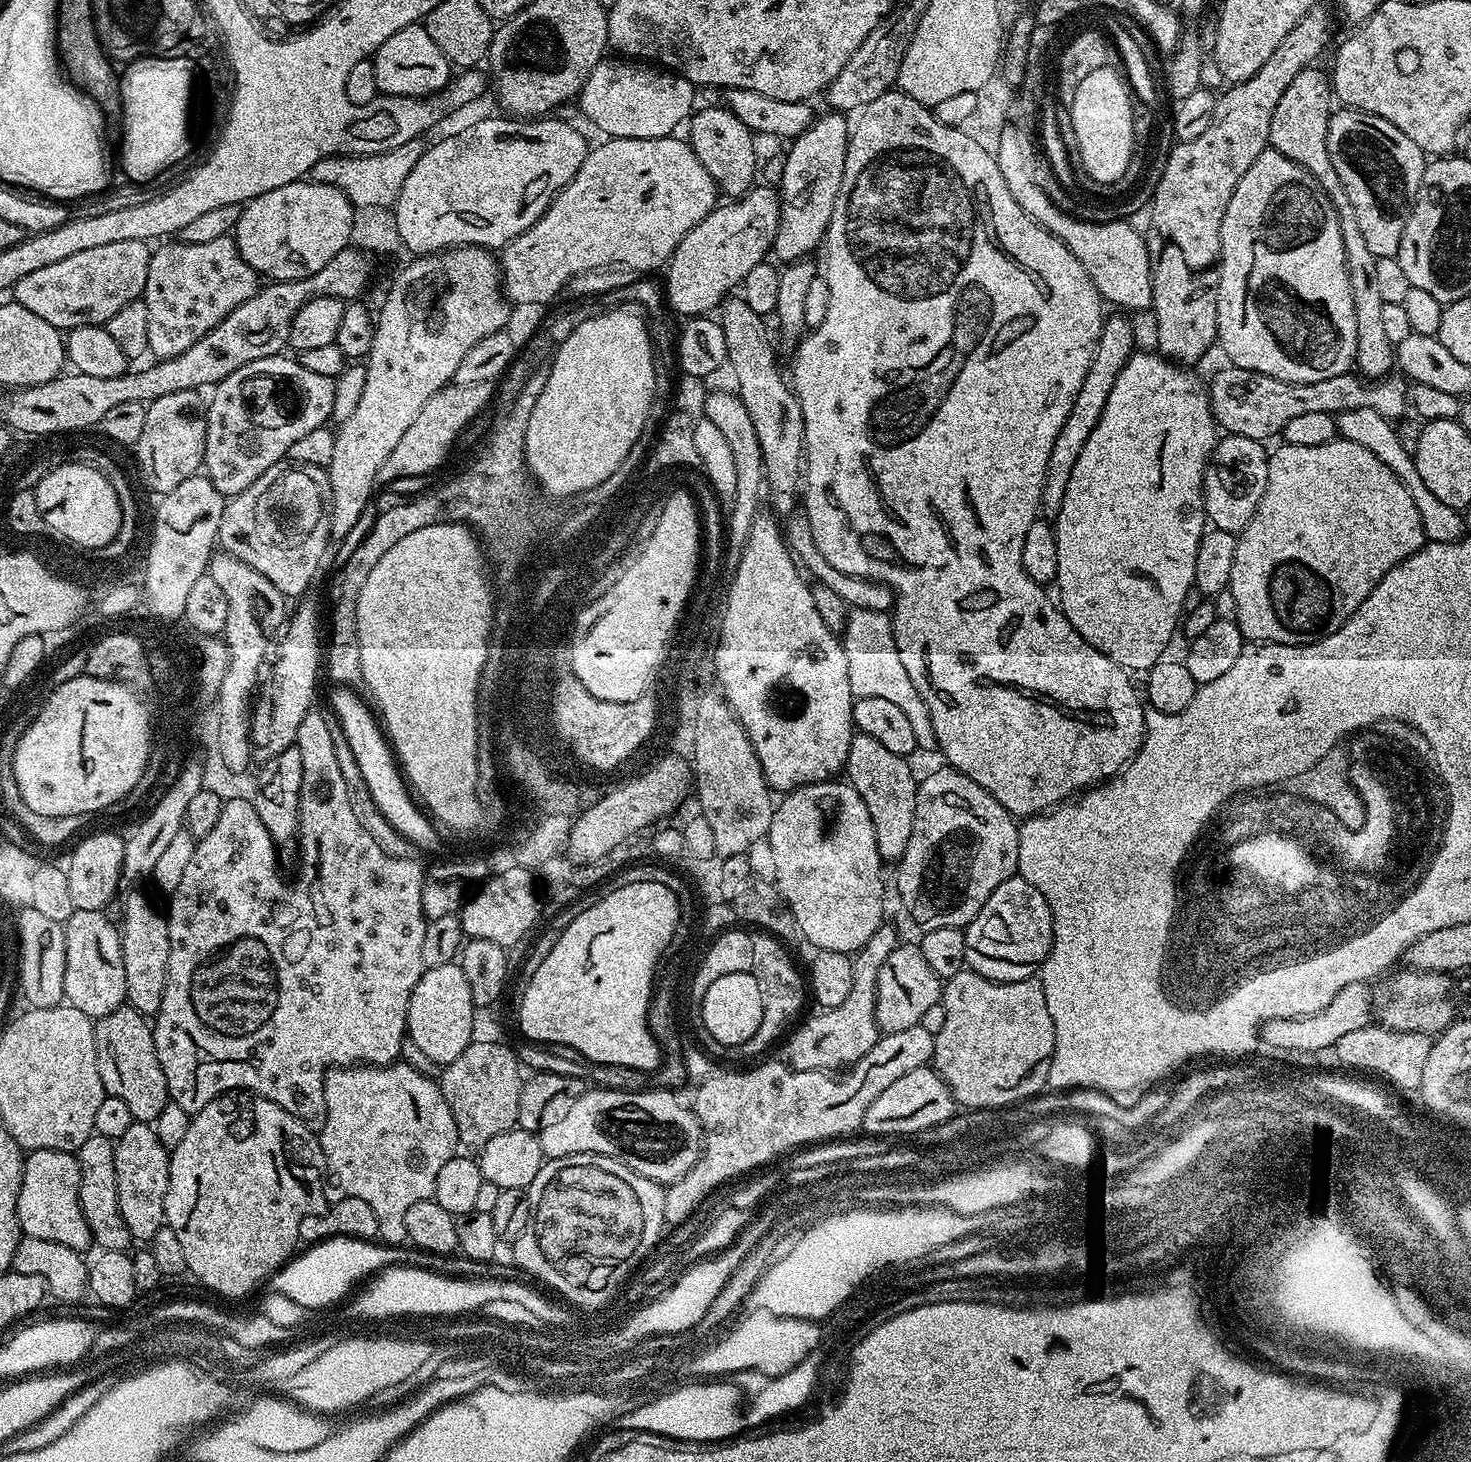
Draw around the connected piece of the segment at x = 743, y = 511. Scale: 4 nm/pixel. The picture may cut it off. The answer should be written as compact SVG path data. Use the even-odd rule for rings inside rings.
M709 391L704 403L703 419L714 422L718 430L722 430L726 443L734 457L734 470L738 483L734 486L734 494L730 501L732 513L726 516L726 560L734 566L740 560L740 551L744 549L746 538L750 534L750 526L761 509L762 493L765 491L764 467L762 466L762 446L758 446L758 434L754 434L754 422L750 422L750 414L746 414L746 406L739 395L730 392Z

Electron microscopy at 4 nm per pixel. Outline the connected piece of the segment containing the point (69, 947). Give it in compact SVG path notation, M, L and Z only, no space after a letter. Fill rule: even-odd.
M74 910L70 918L63 921L64 938L66 944L66 978L64 979L64 1000L82 1014L91 1016L93 1021L100 1020L106 1014L125 1007L126 994L126 966L122 966L121 929L116 928L107 920L107 915L98 910Z

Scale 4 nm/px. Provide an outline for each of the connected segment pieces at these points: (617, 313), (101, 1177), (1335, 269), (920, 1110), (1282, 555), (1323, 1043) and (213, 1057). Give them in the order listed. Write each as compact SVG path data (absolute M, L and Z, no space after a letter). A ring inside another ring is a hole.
M612 306L609 312L604 312L601 316L589 315L580 326L573 330L568 338L558 344L556 357L548 368L546 386L542 386L542 394L536 396L534 410L530 410L529 424L525 432L525 462L527 471L533 477L540 479L540 484L552 496L570 496L576 498L581 493L590 490L591 487L598 486L606 478L618 471L632 452L632 447L640 440L640 435L644 432L644 427L648 424L648 415L652 412L652 399L656 396L656 364L652 361L654 351L651 348L651 338L649 336L649 325L645 317L639 311L628 306Z
M93 1134L75 1152L78 1162L78 1202L82 1206L82 1218L86 1218L86 1226L90 1226L95 1247L105 1252L128 1252L134 1241L118 1206L118 1174L114 1174L115 1149L113 1141Z
M1266 150L1242 174L1238 186L1234 190L1234 198L1230 198L1230 206L1226 206L1226 214L1222 218L1222 250L1220 251L1220 285L1218 286L1218 326L1216 327L1218 348L1228 355L1229 365L1242 370L1254 370L1258 374L1266 374L1270 378L1278 378L1287 384L1309 384L1322 382L1322 378L1343 376L1353 367L1358 342L1358 325L1354 322L1354 298L1350 292L1350 278L1346 264L1346 250L1342 244L1340 219L1334 206L1328 200L1322 186L1298 162L1286 158L1286 154Z
M925 1066L918 1070L910 1070L910 1074L902 1074L898 1082L893 1082L887 1090L882 1090L874 1102L870 1102L870 1110L866 1110L864 1115L863 1131L873 1132L876 1136L908 1136L911 1132L915 1134L924 1133L926 1129L938 1126L946 1122L951 1116L957 1115L958 1105L956 1099L952 1097L952 1091L946 1086L946 1082L935 1068Z
M1337 438L1326 442L1322 446L1294 446L1281 443L1277 452L1273 451L1268 458L1268 477L1266 478L1266 494L1262 494L1262 502L1245 526L1244 531L1236 537L1236 549L1234 550L1234 567L1230 570L1230 582L1228 591L1234 594L1238 605L1238 618L1236 625L1245 641L1259 642L1261 644L1313 644L1330 634L1334 634L1366 602L1366 598L1394 570L1394 566L1401 564L1406 558L1410 558L1418 549L1424 547L1426 537L1422 518L1418 518L1418 506L1414 506L1414 498L1410 498L1410 490L1402 486L1402 482L1366 446L1358 446L1358 442L1350 442L1343 438Z
M1367 983L1347 984L1326 1006L1315 1016L1305 1016L1295 1020L1269 1020L1263 1025L1262 1036L1276 1050L1293 1048L1296 1052L1320 1052L1323 1048L1331 1049L1342 1038L1342 1034L1350 1034L1350 1030L1369 1027L1374 1020L1374 1004L1372 1008L1372 992Z
M318 710L309 711L302 724L298 729L295 747L299 748L302 754L302 790L300 791L300 826L298 829L298 845L300 844L300 877L296 880L296 885L291 888L290 885L284 884L280 877L280 872L276 869L276 852L278 846L270 838L266 826L262 826L262 818L254 810L251 799L231 800L225 799L222 806L222 814L218 814L218 822L210 826L210 834L199 837L196 841L194 858L186 865L186 870L182 873L182 878L178 881L178 888L171 892L172 900L166 907L168 917L168 937L170 938L170 962L168 963L168 977L166 978L166 990L162 994L162 1006L157 1010L154 1023L152 1024L152 1033L154 1034L154 1046L158 1054L158 1062L162 1062L162 1074L166 1074L166 1086L171 1103L182 1106L189 1114L195 1114L204 1109L204 1107L214 1099L215 1096L222 1096L229 1092L243 1090L245 1092L254 1092L258 1096L265 1096L270 1102L282 1106L294 1118L302 1121L306 1127L312 1129L315 1133L320 1133L326 1122L326 1094L324 1093L324 1076L334 1068L347 1068L349 1066L379 1066L381 1064L395 1064L401 1059L400 1051L402 1042L406 1038L408 1030L408 1007L410 998L414 994L414 986L418 986L420 976L425 972L424 963L422 962L422 938L426 934L426 917L422 910L422 886L424 885L425 865L419 864L416 860L411 860L408 856L391 856L370 833L364 829L364 824L360 821L360 816L356 813L356 808L352 805L352 792L348 789L348 780L344 777L344 768L340 765L340 756L336 753L336 740L332 737L332 728L324 721L324 716Z

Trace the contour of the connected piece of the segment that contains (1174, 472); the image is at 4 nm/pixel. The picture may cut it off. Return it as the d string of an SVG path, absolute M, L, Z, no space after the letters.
M1133 351L1128 364L1118 374L1118 382L1114 382L1114 390L1110 390L1110 398L1106 398L1106 410L1102 410L1102 418L1098 418L1098 426L1086 438L1086 446L1082 446L1082 454L1078 454L1078 462L1074 462L1074 471L1070 474L1070 483L1066 485L1066 498L1062 498L1062 506L1054 518L1056 541L1058 542L1058 574L1055 587L1060 587L1058 608L1068 619L1070 626L1082 634L1094 650L1106 654L1118 666L1129 673L1147 673L1158 661L1165 659L1168 643L1172 635L1178 632L1185 615L1183 602L1186 590L1194 585L1194 562L1198 558L1198 542L1206 531L1204 515L1204 472L1208 469L1208 459L1216 449L1218 425L1212 417L1212 403L1208 400L1205 381L1195 376L1195 371L1169 362L1165 357L1152 352Z

